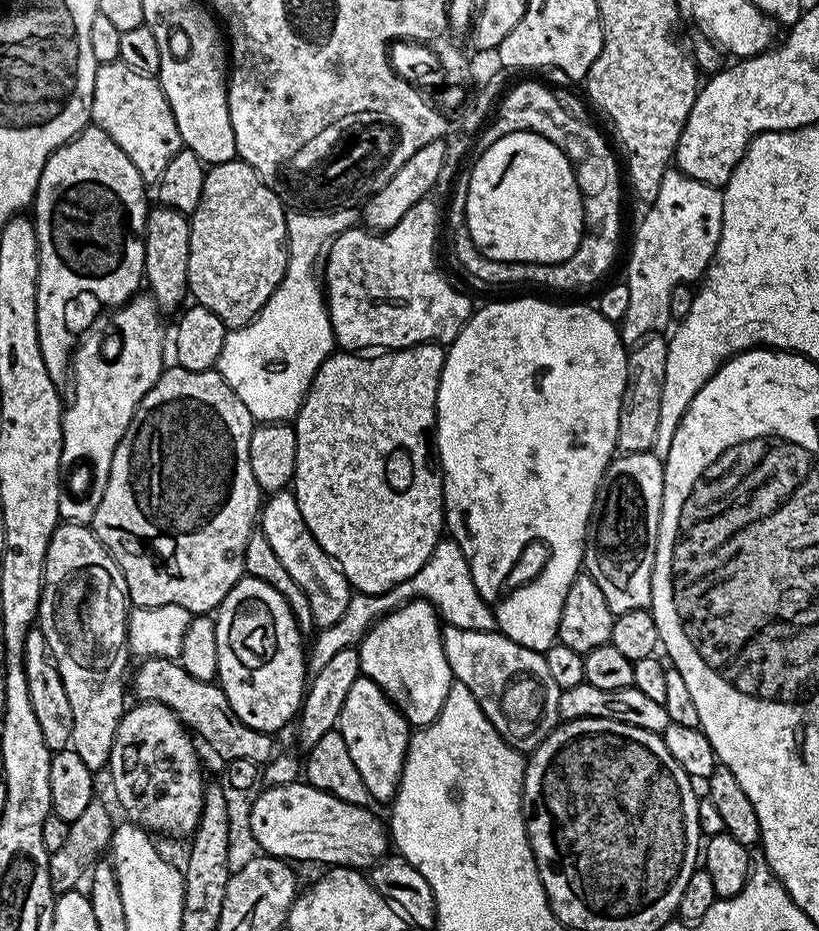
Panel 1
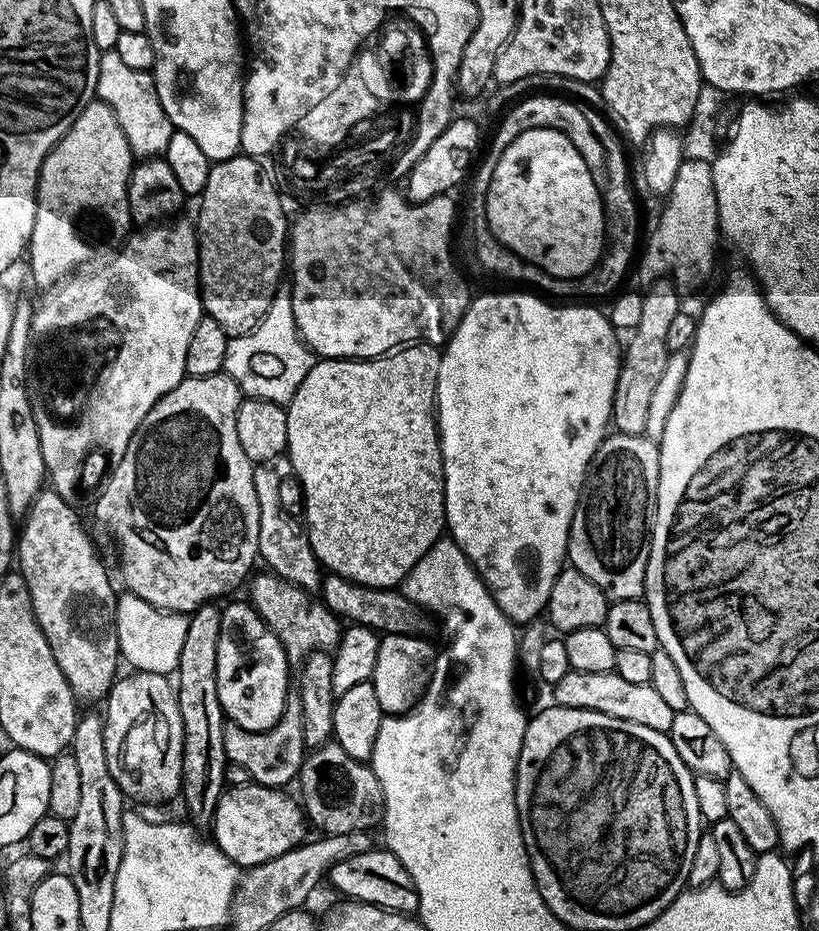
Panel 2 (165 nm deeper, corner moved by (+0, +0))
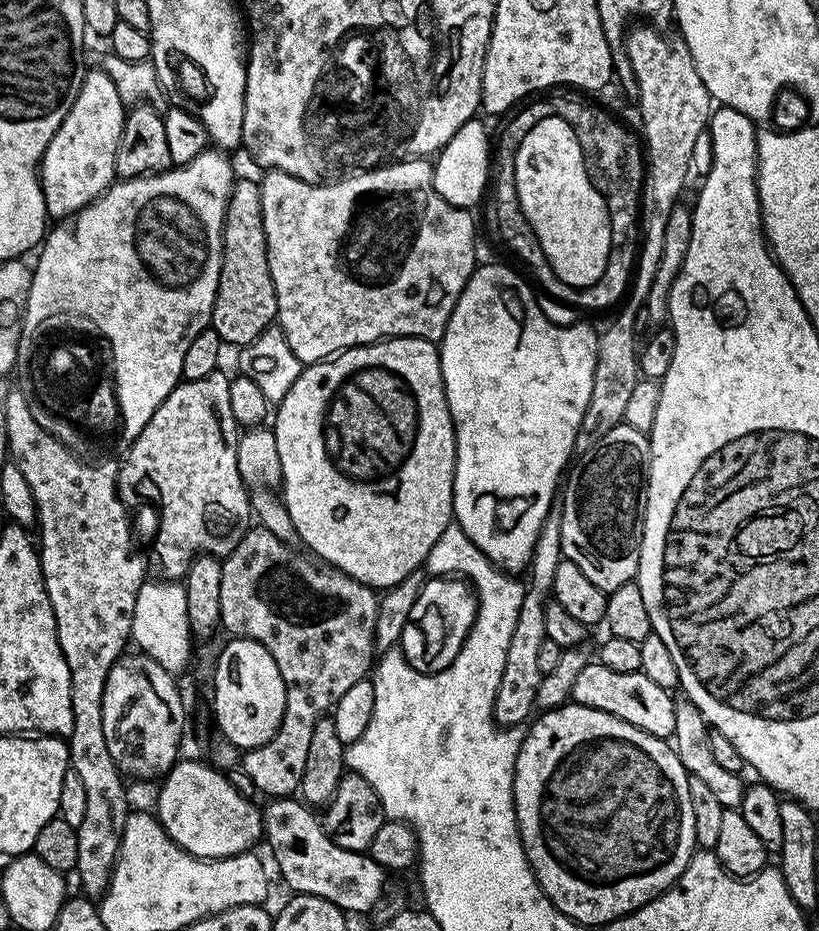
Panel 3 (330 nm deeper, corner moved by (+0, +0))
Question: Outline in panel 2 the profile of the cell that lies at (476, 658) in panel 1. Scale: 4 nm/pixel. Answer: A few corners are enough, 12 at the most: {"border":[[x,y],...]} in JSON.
{"border":[[323,577],[335,616],[381,634],[423,637],[433,617],[400,590]]}

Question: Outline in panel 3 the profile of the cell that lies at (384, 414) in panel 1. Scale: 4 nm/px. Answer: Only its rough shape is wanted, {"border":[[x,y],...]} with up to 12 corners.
{"border":[[439,347],[307,365],[274,412],[313,557],[373,590],[454,520]]}

